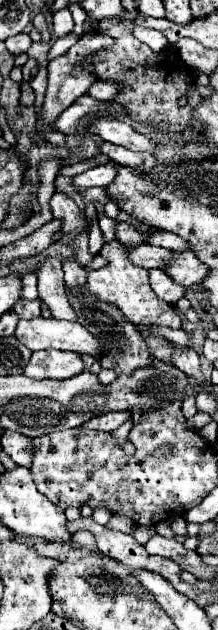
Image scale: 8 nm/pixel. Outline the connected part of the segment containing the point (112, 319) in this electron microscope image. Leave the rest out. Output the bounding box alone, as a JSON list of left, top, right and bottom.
[63,258,155,376]

